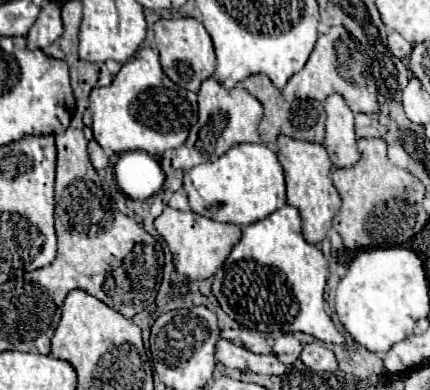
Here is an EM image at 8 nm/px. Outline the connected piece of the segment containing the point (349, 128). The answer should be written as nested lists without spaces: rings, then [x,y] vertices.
[[[338,93],[330,95],[322,105],[328,115],[322,145],[328,151],[334,167],[352,167],[360,159],[354,137],[354,113]]]

